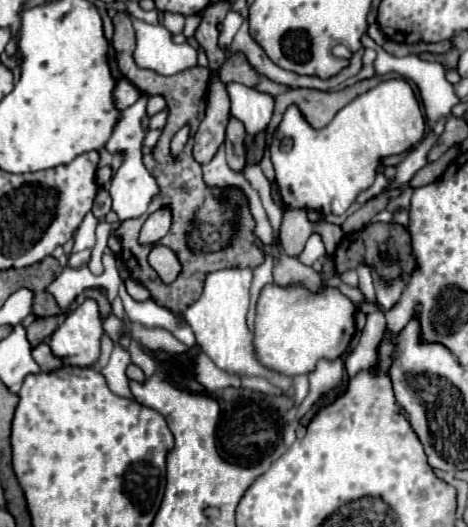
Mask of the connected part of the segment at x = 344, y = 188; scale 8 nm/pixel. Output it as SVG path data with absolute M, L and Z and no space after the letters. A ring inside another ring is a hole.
M402 78L384 80L378 86L370 88L368 92L356 96L356 100L346 104L324 128L312 128L310 124L304 122L304 116L298 112L298 108L290 106L284 112L282 122L278 124L270 146L270 160L274 164L276 186L280 190L282 202L288 208L320 210L324 214L344 214L356 200L356 196L368 186L372 186L380 160L384 156L402 154L410 150L418 140L422 140L422 136L424 136L424 116L420 112L420 106L416 102L410 84ZM364 108L384 108L384 120L374 120L374 114L368 116Z

